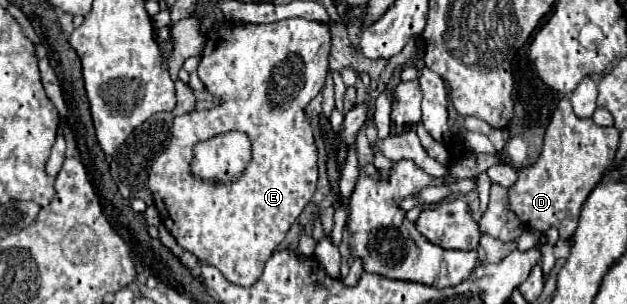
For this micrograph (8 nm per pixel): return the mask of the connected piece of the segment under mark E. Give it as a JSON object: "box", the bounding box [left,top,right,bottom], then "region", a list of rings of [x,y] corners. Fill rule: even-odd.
{"box":[149,18,329,286],"region":[[[303,18],[279,20],[273,24],[217,26],[215,34],[209,34],[207,38],[197,74],[207,92],[219,98],[219,106],[215,106],[211,114],[187,114],[185,118],[175,118],[169,148],[151,166],[149,190],[153,192],[155,206],[165,228],[173,234],[181,248],[195,254],[199,262],[215,266],[237,286],[253,286],[259,280],[265,262],[283,242],[287,230],[299,218],[315,192],[317,146],[311,118],[305,108],[325,84],[329,72],[329,50],[329,26]],[[227,132],[243,132],[251,140],[251,160],[243,174],[233,182],[201,180],[193,176],[191,160],[195,144]]]}

